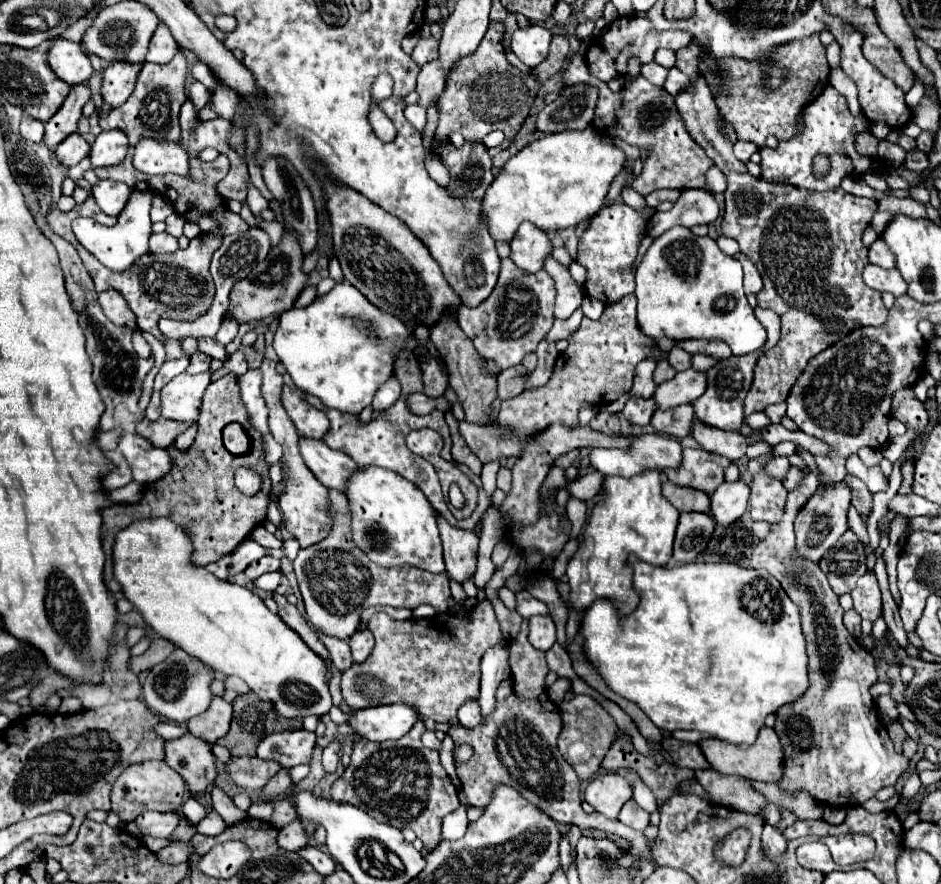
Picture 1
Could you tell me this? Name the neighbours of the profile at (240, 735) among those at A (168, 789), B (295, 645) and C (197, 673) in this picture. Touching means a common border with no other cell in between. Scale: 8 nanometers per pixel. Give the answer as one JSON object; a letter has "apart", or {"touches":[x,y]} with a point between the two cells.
{"A":"apart","B":{"touches":[271,704]},"C":"apart"}

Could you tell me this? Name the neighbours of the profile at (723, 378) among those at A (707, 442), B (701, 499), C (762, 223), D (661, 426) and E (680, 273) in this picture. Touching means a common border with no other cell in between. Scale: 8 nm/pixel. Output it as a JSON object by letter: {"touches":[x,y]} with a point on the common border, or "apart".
{"A":{"touches":[716,427]},"B":"apart","C":{"touches":[750,386]},"D":{"touches":[693,411]},"E":{"touches":[741,355]}}

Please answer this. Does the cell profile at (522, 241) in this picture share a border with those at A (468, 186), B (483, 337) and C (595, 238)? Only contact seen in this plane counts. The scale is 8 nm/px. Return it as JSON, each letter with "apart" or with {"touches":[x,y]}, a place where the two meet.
{"A":"apart","B":{"touches":[522,268]},"C":"apart"}

